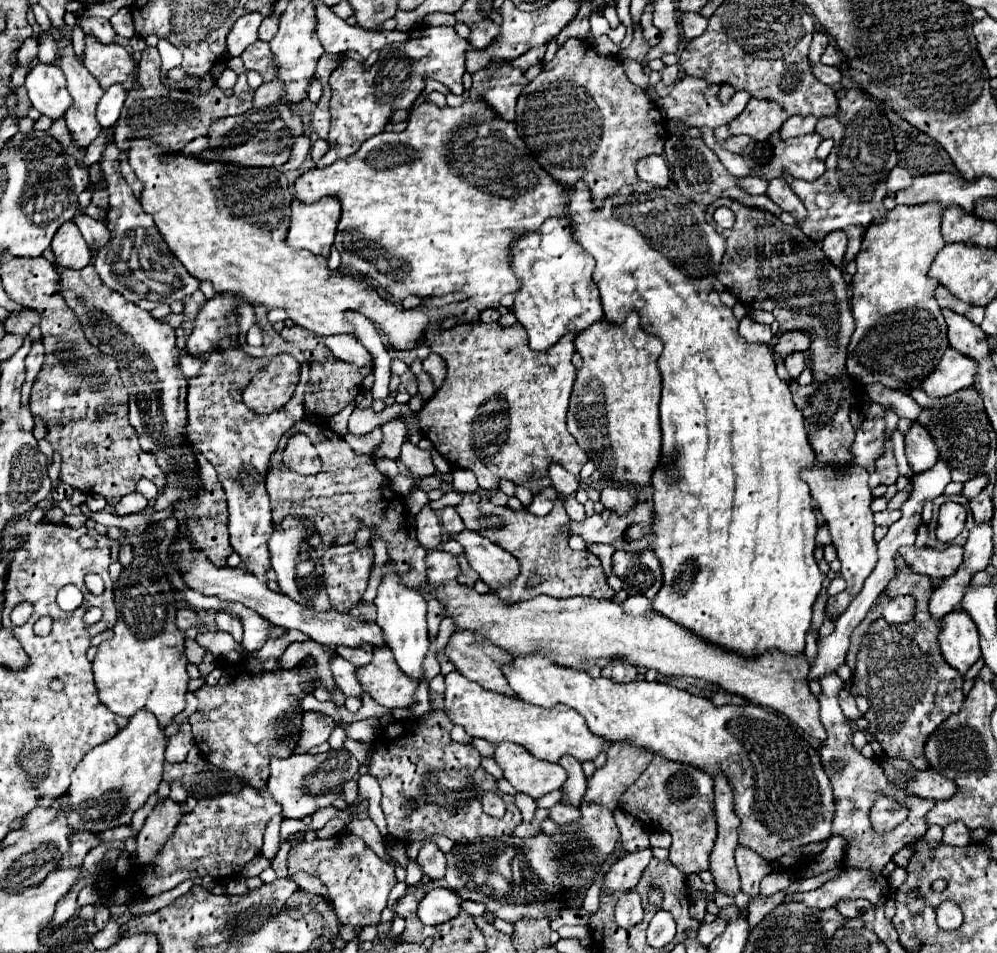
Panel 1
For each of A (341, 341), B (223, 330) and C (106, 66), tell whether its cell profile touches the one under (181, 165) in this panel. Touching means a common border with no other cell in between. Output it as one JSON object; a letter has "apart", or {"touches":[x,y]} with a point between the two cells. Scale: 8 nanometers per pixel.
{"A":{"touches":[328,335]},"B":{"touches":[228,292]},"C":"apart"}

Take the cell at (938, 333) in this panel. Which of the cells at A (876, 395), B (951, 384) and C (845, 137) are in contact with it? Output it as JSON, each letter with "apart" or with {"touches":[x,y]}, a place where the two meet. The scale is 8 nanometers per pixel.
{"A":{"touches":[887,387]},"B":{"touches":[934,367]},"C":{"touches":[867,228]}}

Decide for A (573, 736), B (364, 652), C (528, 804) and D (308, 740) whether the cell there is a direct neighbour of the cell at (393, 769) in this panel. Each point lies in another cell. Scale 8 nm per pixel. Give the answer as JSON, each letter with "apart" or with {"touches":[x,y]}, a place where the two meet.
{"A":{"touches":[446,711]},"B":"apart","C":{"touches":[517,807]},"D":"apart"}

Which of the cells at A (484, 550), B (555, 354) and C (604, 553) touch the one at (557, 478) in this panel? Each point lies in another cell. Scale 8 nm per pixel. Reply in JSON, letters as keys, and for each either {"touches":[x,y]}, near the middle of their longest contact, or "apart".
{"A":"apart","B":{"touches":[561,465]},"C":"apart"}

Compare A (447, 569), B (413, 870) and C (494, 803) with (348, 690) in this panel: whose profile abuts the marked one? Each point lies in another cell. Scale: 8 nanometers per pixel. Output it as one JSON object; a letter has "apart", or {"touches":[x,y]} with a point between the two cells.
{"A":"apart","B":"apart","C":"apart"}

